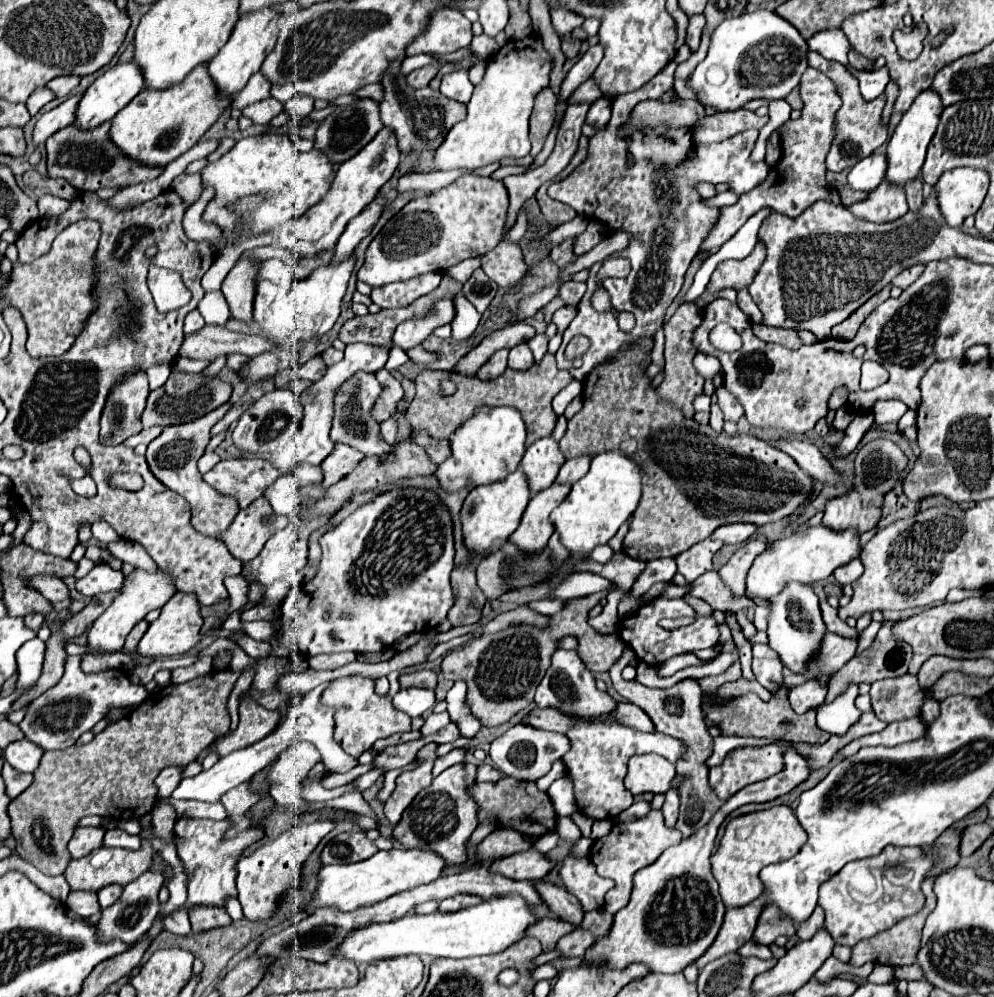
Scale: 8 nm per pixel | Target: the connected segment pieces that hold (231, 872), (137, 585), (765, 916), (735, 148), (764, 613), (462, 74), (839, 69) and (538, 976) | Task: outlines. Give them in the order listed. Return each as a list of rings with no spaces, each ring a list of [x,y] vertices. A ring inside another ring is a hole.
[[[179,818],[175,822],[175,836],[177,836],[177,852],[183,860],[187,874],[189,874],[189,896],[185,902],[185,908],[193,904],[223,904],[223,898],[235,896],[235,862],[241,854],[241,850],[255,840],[263,838],[263,830],[249,828],[241,834],[237,834],[233,840],[223,842],[223,834],[229,828],[229,822],[217,822],[217,820],[201,820],[201,818]]]
[[[135,570],[131,576],[125,576],[125,588],[121,590],[121,594],[115,598],[115,602],[93,622],[93,626],[89,628],[89,636],[87,636],[87,646],[93,650],[101,650],[105,654],[123,648],[125,644],[125,636],[131,632],[131,628],[145,618],[145,614],[149,610],[155,608],[163,608],[165,602],[177,592],[173,578],[165,572],[165,570],[157,570],[155,574],[145,572],[145,570]]]
[[[767,904],[759,916],[759,922],[757,922],[757,928],[755,928],[755,934],[753,938],[761,944],[771,944],[777,936],[793,936],[795,934],[795,926],[789,924],[789,920],[781,920],[781,914],[777,912],[777,906],[773,904]]]
[[[667,64],[655,78],[643,84],[639,90],[621,94],[613,98],[613,118],[611,122],[589,138],[589,148],[585,160],[563,180],[551,182],[547,194],[559,202],[569,204],[577,210],[577,214],[585,218],[597,218],[611,226],[609,230],[627,230],[633,234],[629,246],[613,256],[629,258],[631,274],[625,280],[605,278],[603,286],[611,292],[613,304],[617,310],[633,312],[637,318],[637,326],[633,332],[621,332],[613,312],[597,312],[591,306],[591,294],[597,284],[597,272],[603,262],[597,262],[589,268],[587,292],[577,306],[577,316],[569,324],[563,334],[563,344],[557,350],[557,366],[567,370],[575,380],[585,380],[591,370],[599,364],[611,362],[623,348],[635,346],[639,338],[653,338],[663,328],[665,310],[675,300],[683,285],[685,272],[689,262],[697,256],[701,240],[713,228],[717,220],[717,208],[707,208],[699,194],[693,192],[693,182],[725,182],[737,194],[751,192],[757,188],[769,174],[771,166],[765,162],[751,162],[749,154],[759,136],[757,130],[745,130],[729,140],[719,144],[709,144],[705,148],[693,146],[689,128],[641,128],[633,132],[627,140],[617,136],[617,128],[627,120],[633,106],[641,100],[653,98],[657,100],[665,90],[673,86],[673,72],[677,64]],[[689,150],[697,150],[697,162],[687,162]],[[625,152],[631,152],[633,162],[627,160]],[[575,334],[583,334],[591,340],[591,348],[583,358],[567,362],[563,358],[565,342],[569,342]]]
[[[756,606],[753,624],[758,631],[765,631],[768,623],[769,609],[764,606]]]
[[[455,68],[447,74],[443,74],[441,78],[441,94],[459,102],[469,102],[471,92],[473,92],[473,84],[469,80],[469,70],[467,68]]]
[[[809,52],[809,66],[815,66],[823,74],[827,74],[835,82],[839,96],[843,98],[843,106],[837,112],[837,136],[835,136],[831,152],[827,156],[827,170],[833,170],[833,172],[849,170],[857,162],[861,162],[865,156],[873,154],[873,150],[885,142],[887,130],[885,130],[885,126],[879,124],[879,116],[877,116],[877,101],[885,100],[885,93],[879,95],[873,102],[865,102],[859,94],[859,81],[847,70],[847,66],[827,60],[819,52]]]
[[[551,964],[537,966],[537,970],[533,970],[533,972],[531,972],[531,978],[533,978],[533,980],[543,980],[543,978],[553,980],[555,976],[557,976],[557,970],[555,970]]]

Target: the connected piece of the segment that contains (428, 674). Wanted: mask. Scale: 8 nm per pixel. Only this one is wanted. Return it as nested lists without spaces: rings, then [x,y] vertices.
[[[419,670],[413,674],[399,676],[399,684],[401,688],[435,688],[437,676],[433,670]]]

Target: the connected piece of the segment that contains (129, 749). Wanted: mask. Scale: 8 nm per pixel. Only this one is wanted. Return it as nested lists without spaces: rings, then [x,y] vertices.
[[[233,670],[209,672],[201,678],[183,684],[165,686],[159,692],[149,694],[149,698],[139,708],[135,708],[121,720],[109,724],[89,744],[45,752],[39,762],[39,768],[35,770],[33,784],[9,804],[11,832],[17,842],[17,854],[35,868],[39,868],[43,874],[59,876],[65,872],[71,860],[67,844],[81,816],[97,814],[127,820],[127,818],[141,818],[147,812],[151,812],[158,797],[157,787],[154,785],[155,776],[167,766],[187,766],[213,740],[229,732],[227,701],[237,676],[239,672]]]

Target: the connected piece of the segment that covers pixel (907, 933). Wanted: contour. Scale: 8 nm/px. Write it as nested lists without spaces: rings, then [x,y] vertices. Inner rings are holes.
[[[935,876],[927,878],[923,884],[923,892],[925,892],[925,908],[921,912],[917,912],[917,916],[911,916],[907,920],[901,920],[901,924],[895,924],[889,932],[881,932],[881,936],[873,936],[869,940],[861,940],[861,944],[853,946],[853,954],[849,964],[853,966],[863,966],[865,962],[877,962],[877,964],[887,964],[887,966],[905,966],[905,964],[913,964],[915,956],[917,956],[917,948],[919,948],[919,938],[921,938],[921,928],[925,918],[931,914],[931,910],[935,908],[935,892],[933,892],[933,882]]]

